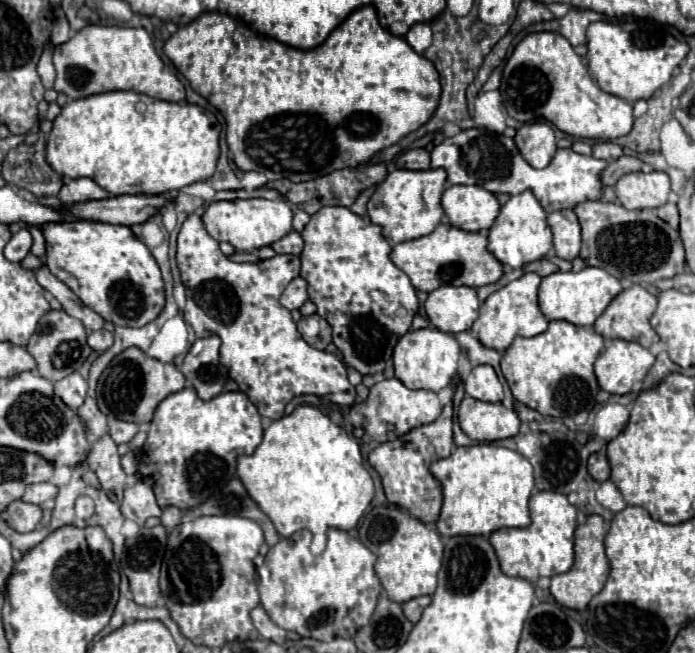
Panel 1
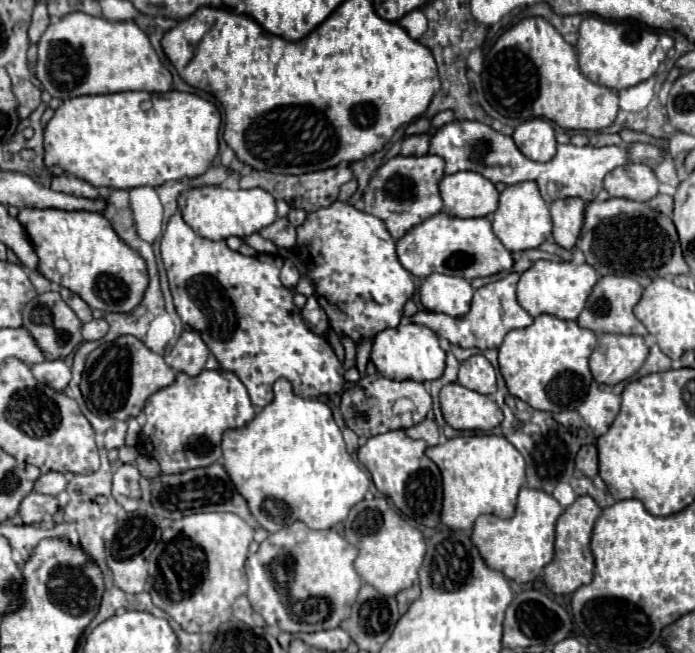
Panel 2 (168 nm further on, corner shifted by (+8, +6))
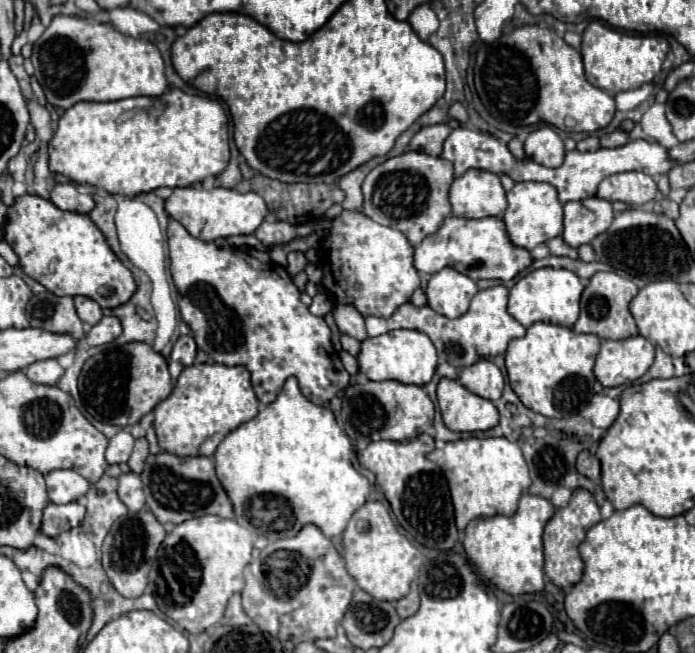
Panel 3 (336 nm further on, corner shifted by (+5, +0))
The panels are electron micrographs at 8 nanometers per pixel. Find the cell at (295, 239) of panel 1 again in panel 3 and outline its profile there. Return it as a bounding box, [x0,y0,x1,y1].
[255,214,297,246]

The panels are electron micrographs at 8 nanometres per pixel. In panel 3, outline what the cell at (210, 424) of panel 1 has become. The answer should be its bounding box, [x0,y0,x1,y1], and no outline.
[153,364,259,456]

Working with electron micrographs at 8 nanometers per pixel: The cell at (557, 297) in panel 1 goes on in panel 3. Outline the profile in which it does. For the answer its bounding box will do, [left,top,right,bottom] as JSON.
[507,268,583,328]

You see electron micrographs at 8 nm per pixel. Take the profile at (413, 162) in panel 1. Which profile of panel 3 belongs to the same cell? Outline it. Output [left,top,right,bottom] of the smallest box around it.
[409,124,451,156]

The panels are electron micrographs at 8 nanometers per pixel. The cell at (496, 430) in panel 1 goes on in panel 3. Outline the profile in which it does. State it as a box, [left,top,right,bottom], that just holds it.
[437,378,499,432]

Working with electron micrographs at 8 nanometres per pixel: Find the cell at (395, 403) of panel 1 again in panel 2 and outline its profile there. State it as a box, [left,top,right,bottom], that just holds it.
[340,374,432,436]

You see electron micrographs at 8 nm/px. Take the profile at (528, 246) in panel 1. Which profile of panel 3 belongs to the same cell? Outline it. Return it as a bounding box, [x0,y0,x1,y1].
[503,182,563,250]

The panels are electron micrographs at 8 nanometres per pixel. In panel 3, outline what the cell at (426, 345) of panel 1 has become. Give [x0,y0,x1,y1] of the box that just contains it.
[357,330,437,386]

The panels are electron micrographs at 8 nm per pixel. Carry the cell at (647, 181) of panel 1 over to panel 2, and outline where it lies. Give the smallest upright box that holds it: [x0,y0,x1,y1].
[604,164,658,202]

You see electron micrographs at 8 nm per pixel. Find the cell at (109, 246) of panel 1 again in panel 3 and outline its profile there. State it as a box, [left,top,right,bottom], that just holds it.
[3,194,137,308]

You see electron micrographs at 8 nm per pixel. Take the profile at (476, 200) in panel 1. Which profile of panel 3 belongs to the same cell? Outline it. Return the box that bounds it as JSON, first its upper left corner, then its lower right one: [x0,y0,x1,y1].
[449,168,507,218]

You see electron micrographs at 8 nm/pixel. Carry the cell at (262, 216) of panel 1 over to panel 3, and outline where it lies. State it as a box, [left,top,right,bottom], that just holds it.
[165,186,267,242]

